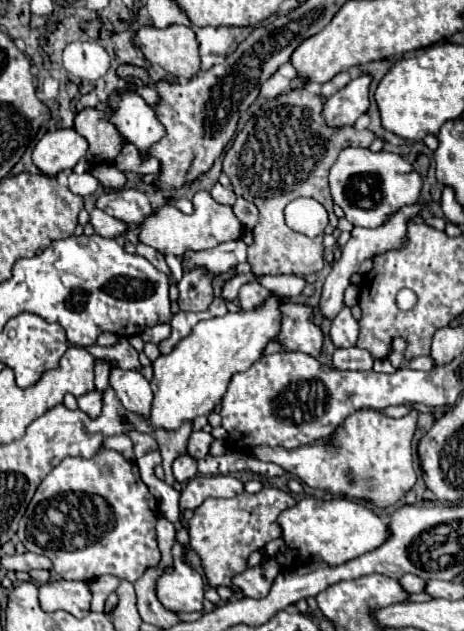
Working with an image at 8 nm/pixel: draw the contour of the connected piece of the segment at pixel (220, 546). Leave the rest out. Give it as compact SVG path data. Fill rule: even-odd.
M263 489L263 491L255 493L255 495L241 493L241 495L233 497L233 499L207 499L199 509L195 509L195 515L189 521L189 529L187 531L189 531L189 539L191 539L191 549L201 559L207 583L211 587L229 587L235 595L239 595L241 589L235 587L231 583L231 579L247 569L247 559L249 559L249 555L253 551L259 551L269 541L277 539L277 537L271 537L271 523L277 521L281 511L285 511L285 509L289 509L293 505L295 505L295 499L289 493L279 491L279 489Z

